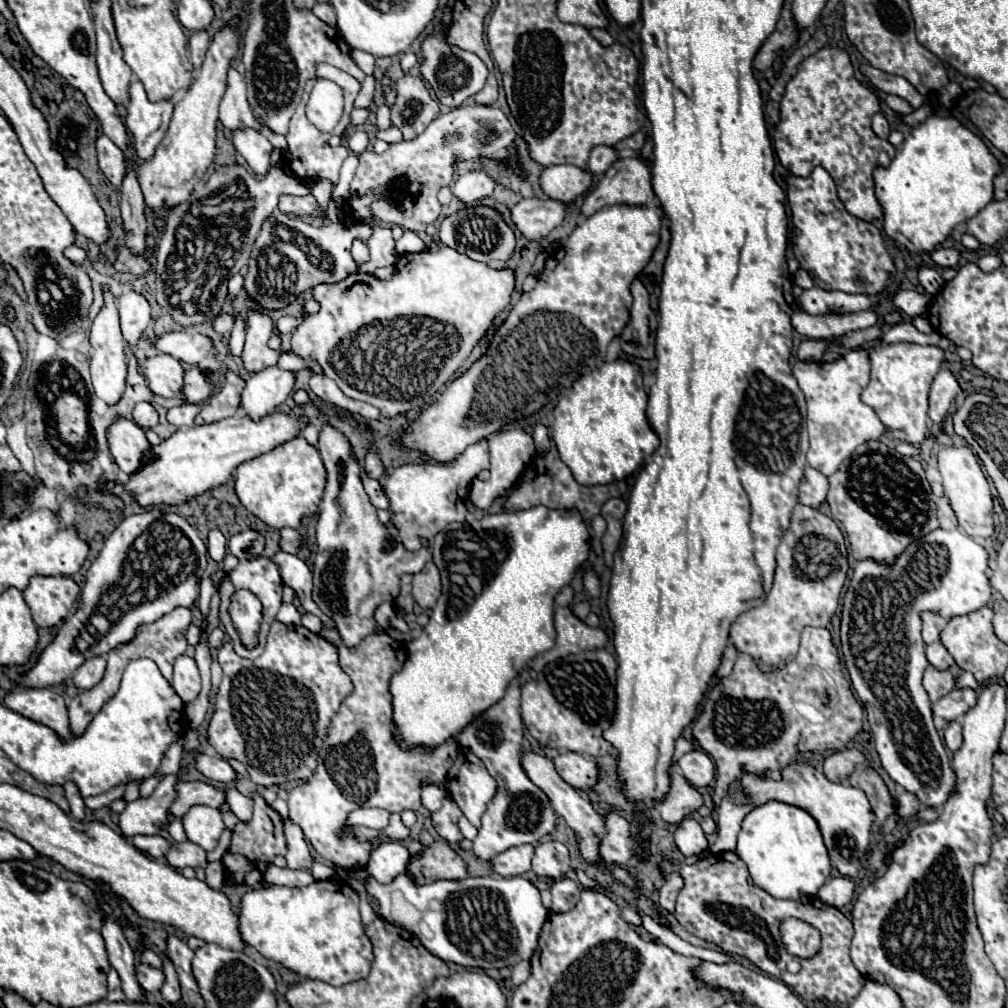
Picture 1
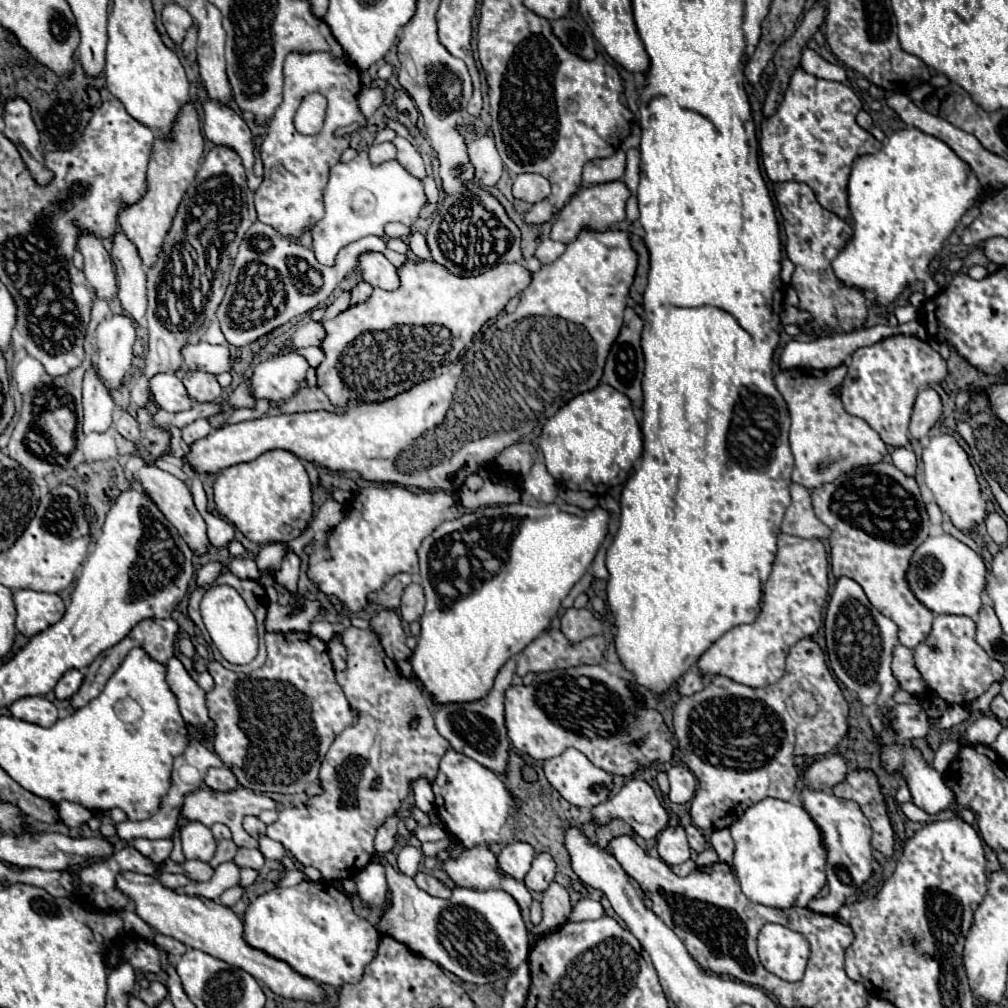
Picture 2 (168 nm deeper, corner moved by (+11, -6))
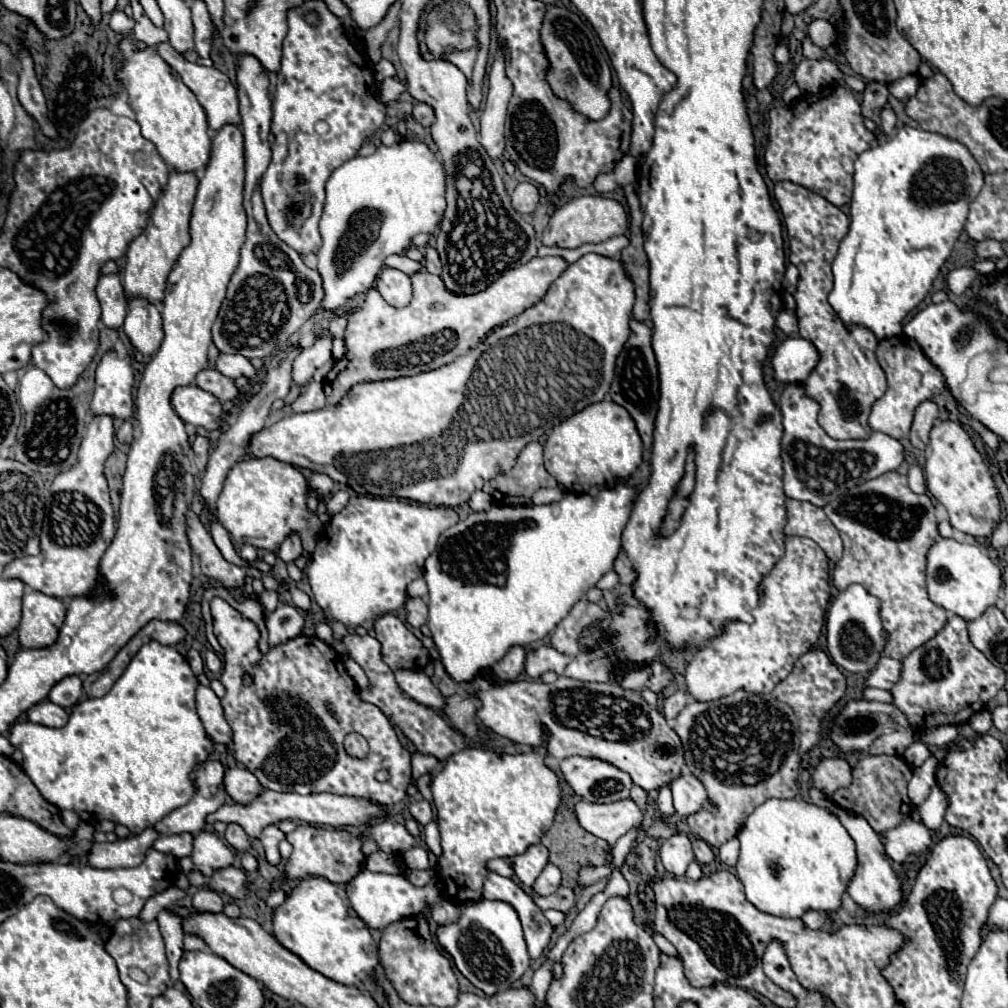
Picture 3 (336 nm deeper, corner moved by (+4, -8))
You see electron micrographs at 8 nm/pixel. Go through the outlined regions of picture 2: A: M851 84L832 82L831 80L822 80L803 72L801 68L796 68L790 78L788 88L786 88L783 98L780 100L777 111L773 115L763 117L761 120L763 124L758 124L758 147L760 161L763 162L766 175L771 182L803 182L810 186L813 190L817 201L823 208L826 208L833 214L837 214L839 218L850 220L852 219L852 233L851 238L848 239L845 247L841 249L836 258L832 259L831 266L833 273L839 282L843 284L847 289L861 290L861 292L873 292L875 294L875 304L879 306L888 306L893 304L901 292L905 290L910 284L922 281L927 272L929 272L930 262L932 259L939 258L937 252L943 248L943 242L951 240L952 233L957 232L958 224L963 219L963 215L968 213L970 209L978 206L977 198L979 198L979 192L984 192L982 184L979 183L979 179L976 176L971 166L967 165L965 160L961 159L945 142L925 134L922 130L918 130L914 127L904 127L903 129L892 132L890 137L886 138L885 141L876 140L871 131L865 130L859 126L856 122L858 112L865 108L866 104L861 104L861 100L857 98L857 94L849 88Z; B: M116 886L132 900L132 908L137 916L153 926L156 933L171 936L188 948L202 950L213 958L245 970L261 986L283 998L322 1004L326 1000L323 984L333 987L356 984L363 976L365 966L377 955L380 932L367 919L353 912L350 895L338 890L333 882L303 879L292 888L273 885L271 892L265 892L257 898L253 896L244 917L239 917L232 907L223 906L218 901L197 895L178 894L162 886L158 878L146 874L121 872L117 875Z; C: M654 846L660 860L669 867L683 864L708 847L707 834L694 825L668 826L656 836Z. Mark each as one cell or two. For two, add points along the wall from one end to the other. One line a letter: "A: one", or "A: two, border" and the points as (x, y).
A: two, border (883, 142), (877, 150), (862, 153), (851, 164), (846, 181), (849, 219)
B: two, border (242, 917), (244, 939), (250, 945), (286, 961), (301, 974), (322, 984)
C: two, border (684, 826), (686, 840), (693, 854)

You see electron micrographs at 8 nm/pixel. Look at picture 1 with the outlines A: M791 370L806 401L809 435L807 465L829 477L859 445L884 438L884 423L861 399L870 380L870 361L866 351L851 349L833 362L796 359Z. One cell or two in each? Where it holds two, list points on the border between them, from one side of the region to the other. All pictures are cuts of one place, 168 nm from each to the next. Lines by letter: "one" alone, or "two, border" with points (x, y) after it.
A: one

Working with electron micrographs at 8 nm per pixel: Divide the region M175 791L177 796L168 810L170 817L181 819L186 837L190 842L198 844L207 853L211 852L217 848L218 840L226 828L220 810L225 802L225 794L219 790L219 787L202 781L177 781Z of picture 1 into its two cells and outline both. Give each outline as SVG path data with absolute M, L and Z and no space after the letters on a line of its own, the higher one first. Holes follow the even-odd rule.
M177 781L175 784L176 798L169 807L170 817L181 819L194 805L213 806L221 808L225 802L225 794L219 787L205 782Z
M194 805L181 818L186 837L198 844L204 851L211 852L218 844L224 832L224 820L221 810L213 806Z

